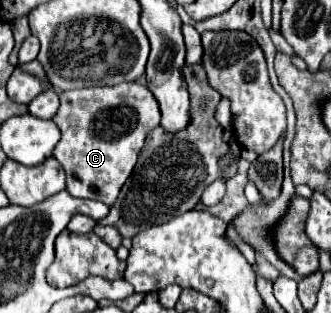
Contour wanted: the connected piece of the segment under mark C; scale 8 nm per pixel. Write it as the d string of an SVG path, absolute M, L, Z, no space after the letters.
M139 83L85 87L61 93L61 105L53 121L61 129L61 141L53 157L65 169L67 191L79 199L113 205L137 163L147 133L159 125L159 105L153 93Z

